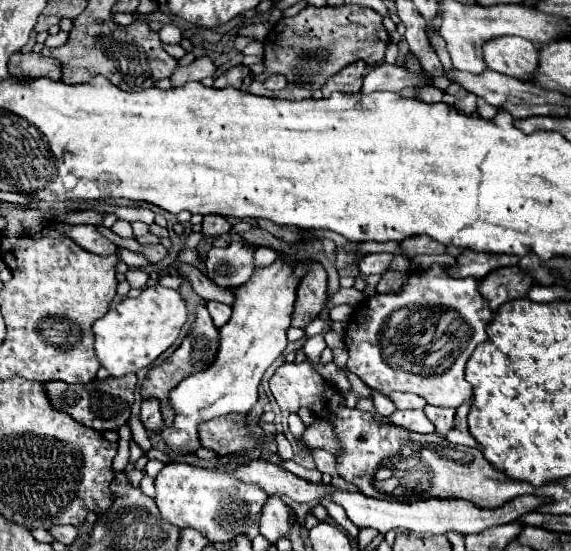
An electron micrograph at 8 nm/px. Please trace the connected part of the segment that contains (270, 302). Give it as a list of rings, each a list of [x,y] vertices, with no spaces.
[[[273,263],[255,271],[249,283],[235,289],[237,299],[233,303],[233,317],[221,327],[221,343],[213,363],[183,379],[169,393],[169,405],[175,411],[175,417],[173,425],[161,429],[161,437],[173,453],[191,455],[201,449],[199,425],[203,421],[231,413],[245,415],[255,407],[263,373],[287,347],[285,331],[291,325],[291,311],[299,283],[299,279],[291,277],[291,271],[291,265]]]

